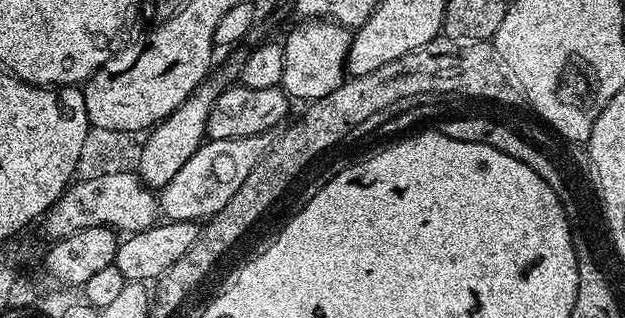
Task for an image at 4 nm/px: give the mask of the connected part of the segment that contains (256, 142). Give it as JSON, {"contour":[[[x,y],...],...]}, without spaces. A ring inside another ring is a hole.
{"contour":[[[254,134],[248,138],[233,140],[207,140],[202,146],[181,164],[177,176],[169,180],[158,191],[160,215],[169,222],[193,222],[212,218],[245,184],[245,176],[253,172],[255,165],[267,151],[269,138],[267,134]],[[200,218],[200,219],[199,219]]]}

